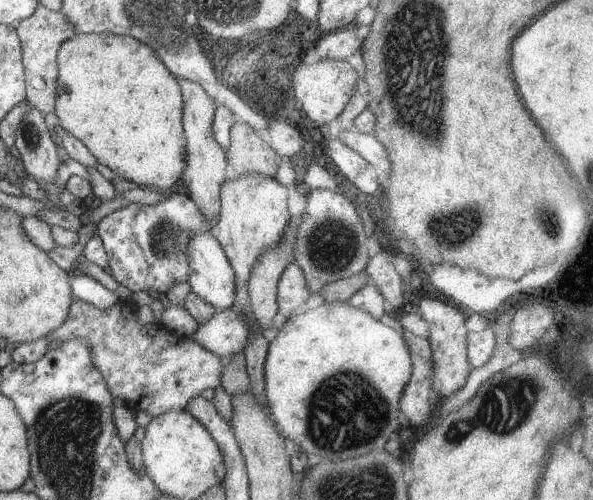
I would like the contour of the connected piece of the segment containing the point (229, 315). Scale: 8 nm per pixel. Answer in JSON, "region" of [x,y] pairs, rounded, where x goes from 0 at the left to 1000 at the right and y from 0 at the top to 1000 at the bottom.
{"region":[[[368,620],[319,674],[379,722],[411,704],[422,676],[422,648],[408,624]]]}

